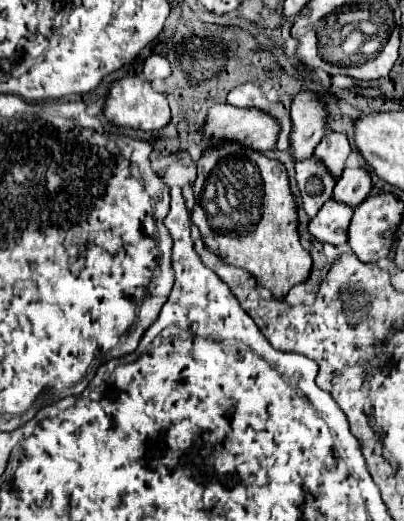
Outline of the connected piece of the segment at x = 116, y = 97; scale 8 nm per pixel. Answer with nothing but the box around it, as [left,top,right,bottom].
[105,76,171,130]

